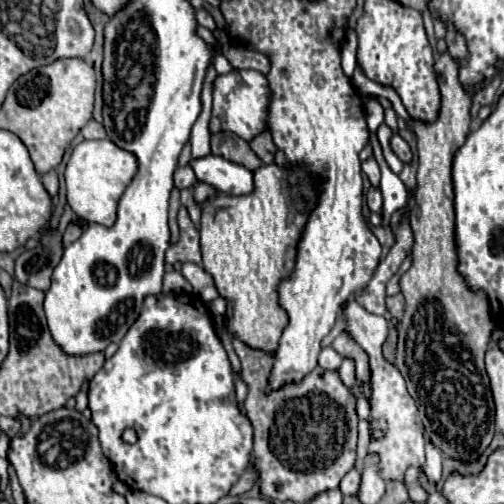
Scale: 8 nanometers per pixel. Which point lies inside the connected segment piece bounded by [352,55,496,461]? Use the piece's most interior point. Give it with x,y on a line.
445,331

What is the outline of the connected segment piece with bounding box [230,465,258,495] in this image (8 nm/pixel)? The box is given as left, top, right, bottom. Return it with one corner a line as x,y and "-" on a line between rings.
252,465
248,467
248,471
240,477
240,481
230,489
230,495
240,495
240,493
244,493
244,491
248,491
254,483
256,483
256,479
258,479
258,475
256,475
256,471
252,469

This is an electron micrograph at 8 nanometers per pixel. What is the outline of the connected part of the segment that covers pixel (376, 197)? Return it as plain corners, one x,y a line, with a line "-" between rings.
372,187
372,189
368,191
368,195
366,195
366,201
368,201
370,211
374,211
374,213
382,213
382,195
380,195
378,189

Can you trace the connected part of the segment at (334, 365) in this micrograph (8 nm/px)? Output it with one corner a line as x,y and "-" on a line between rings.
324,347
318,357
318,365
324,369
338,369
342,363
342,355
336,353
332,347

